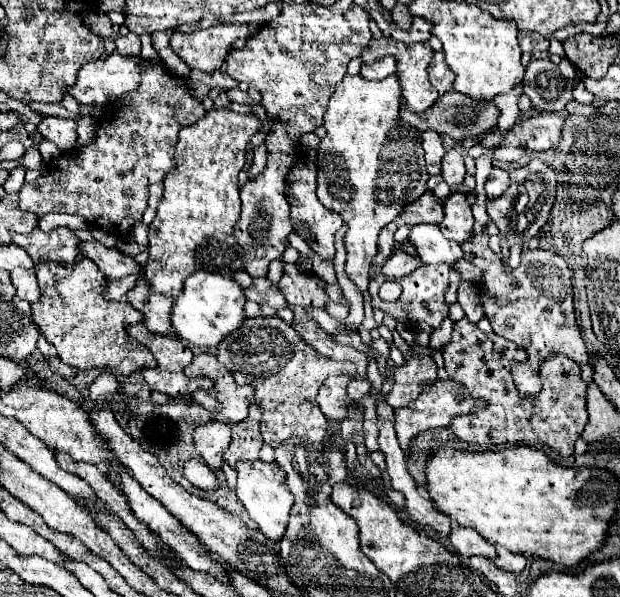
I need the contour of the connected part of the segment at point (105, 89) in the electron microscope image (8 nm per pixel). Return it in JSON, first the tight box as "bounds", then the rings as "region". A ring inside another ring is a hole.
{"bounds":[67,50,141,106],"region":[[[115,50],[107,60],[95,60],[91,64],[85,64],[79,70],[77,82],[71,88],[67,88],[67,94],[73,96],[79,104],[97,104],[97,106],[111,104],[119,100],[123,94],[133,92],[139,86],[139,80],[141,80],[139,60],[141,58],[125,58]]]}

